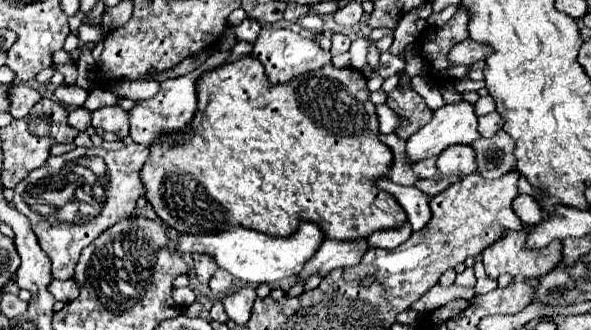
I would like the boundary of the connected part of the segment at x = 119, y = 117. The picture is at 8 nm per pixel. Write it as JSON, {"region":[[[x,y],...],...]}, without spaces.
{"region":[[[105,106],[93,112],[91,124],[105,132],[115,132],[121,138],[129,136],[129,112],[119,106]]]}

